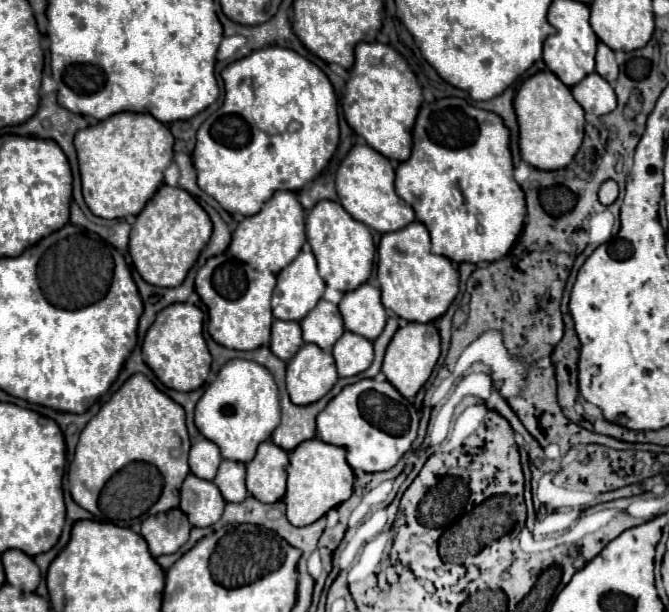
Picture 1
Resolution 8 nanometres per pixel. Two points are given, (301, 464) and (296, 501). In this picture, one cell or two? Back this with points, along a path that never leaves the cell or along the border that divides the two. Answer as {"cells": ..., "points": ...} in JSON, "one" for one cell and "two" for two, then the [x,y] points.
{"cells":"one","points":[[299,483]]}

